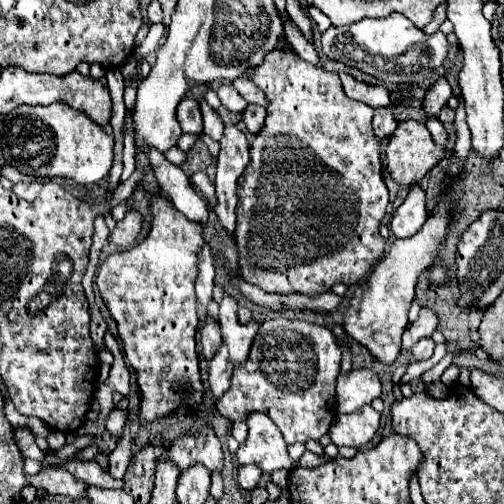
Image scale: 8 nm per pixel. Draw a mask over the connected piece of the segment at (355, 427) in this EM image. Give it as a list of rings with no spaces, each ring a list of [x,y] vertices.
[[[365,405],[349,415],[337,415],[329,429],[331,441],[335,445],[349,445],[349,447],[367,445],[377,433],[379,421],[381,415],[371,405]]]

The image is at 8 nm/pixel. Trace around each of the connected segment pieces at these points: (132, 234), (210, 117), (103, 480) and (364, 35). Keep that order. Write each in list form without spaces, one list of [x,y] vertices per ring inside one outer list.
[[[129,209],[125,219],[117,223],[115,231],[111,233],[111,241],[119,247],[133,247],[139,233],[141,233],[141,221],[143,221],[143,215],[135,209]]]
[[[199,99],[199,105],[201,105],[203,121],[205,121],[205,129],[203,129],[203,131],[205,131],[211,139],[221,139],[221,137],[223,137],[223,129],[225,129],[221,117],[217,115],[217,111],[213,111],[213,109],[205,103],[205,99]]]
[[[69,461],[59,467],[67,469],[75,479],[79,479],[87,485],[93,485],[93,487],[106,489],[121,489],[123,487],[123,480],[113,479],[111,475],[101,471],[97,461]]]
[[[391,13],[385,19],[363,19],[341,29],[329,27],[321,35],[321,49],[327,59],[355,67],[367,75],[381,79],[383,83],[417,85],[443,65],[449,43],[441,31],[425,35],[407,17],[401,17],[401,13]]]

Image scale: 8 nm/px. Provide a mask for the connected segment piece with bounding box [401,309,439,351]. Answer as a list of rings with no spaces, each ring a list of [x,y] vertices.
[[[421,309],[419,319],[415,323],[411,323],[405,329],[405,333],[403,333],[403,347],[401,347],[401,351],[409,351],[419,339],[431,337],[431,333],[435,331],[437,323],[439,323],[439,319],[437,319],[437,315],[431,309]]]

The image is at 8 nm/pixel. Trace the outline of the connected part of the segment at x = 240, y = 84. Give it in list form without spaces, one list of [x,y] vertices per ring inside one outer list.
[[[241,77],[237,81],[233,81],[233,87],[239,91],[239,95],[247,101],[247,103],[255,103],[265,107],[265,95],[261,93],[261,89],[251,81],[251,77]]]

